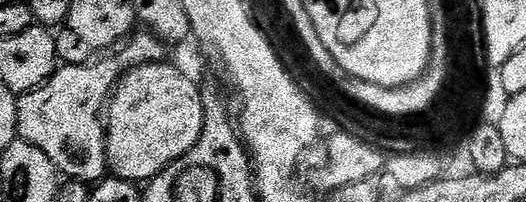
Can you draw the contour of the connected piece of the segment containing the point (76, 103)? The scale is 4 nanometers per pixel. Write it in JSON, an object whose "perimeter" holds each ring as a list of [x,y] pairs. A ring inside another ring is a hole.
{"perimeter":[[[151,32],[133,33],[123,43],[121,54],[113,53],[111,56],[101,57],[99,60],[83,64],[61,65],[52,75],[43,82],[37,90],[29,94],[19,95],[16,99],[16,133],[23,141],[34,144],[34,148],[42,148],[46,156],[56,165],[57,171],[65,179],[73,182],[86,182],[95,184],[109,173],[108,157],[106,156],[106,122],[102,115],[120,81],[125,73],[137,66],[145,66],[147,62],[165,61],[165,43],[161,42]]]}

